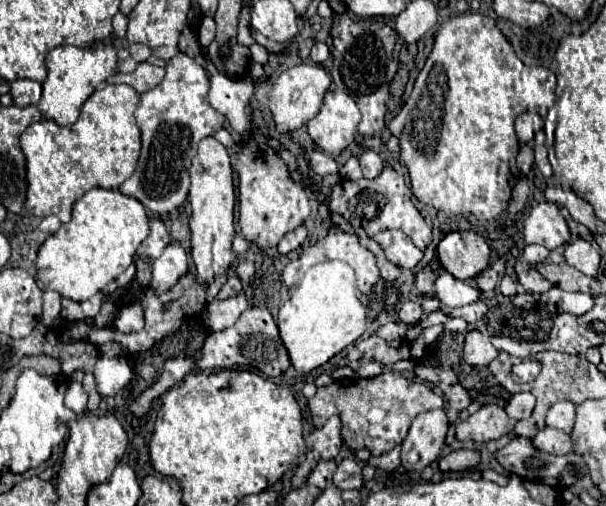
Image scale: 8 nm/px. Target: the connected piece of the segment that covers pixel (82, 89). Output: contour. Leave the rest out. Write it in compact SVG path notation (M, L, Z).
M93 42L91 46L59 46L47 56L47 80L43 82L43 96L37 104L43 118L55 120L61 126L71 126L79 118L81 104L99 88L111 74L117 72L117 48L107 42Z

